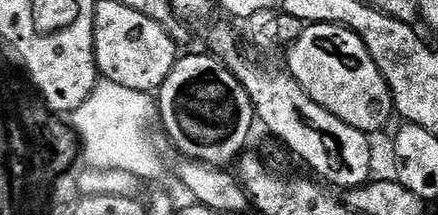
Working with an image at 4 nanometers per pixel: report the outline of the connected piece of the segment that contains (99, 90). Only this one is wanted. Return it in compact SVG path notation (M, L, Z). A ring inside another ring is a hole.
M98 80L87 100L73 111L71 125L77 132L83 158L92 169L119 168L119 172L131 172L131 176L146 180L159 177L165 170L165 162L149 135L152 118L154 121L155 102L150 95Z

